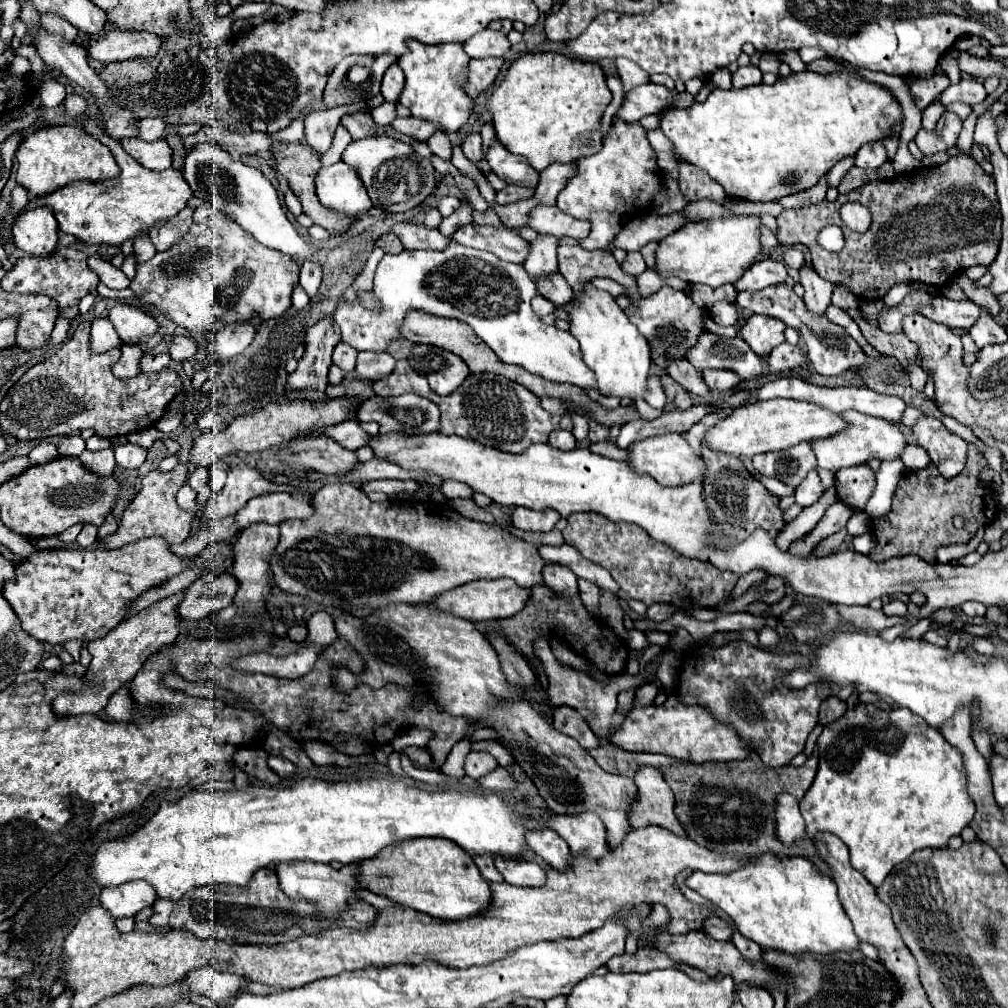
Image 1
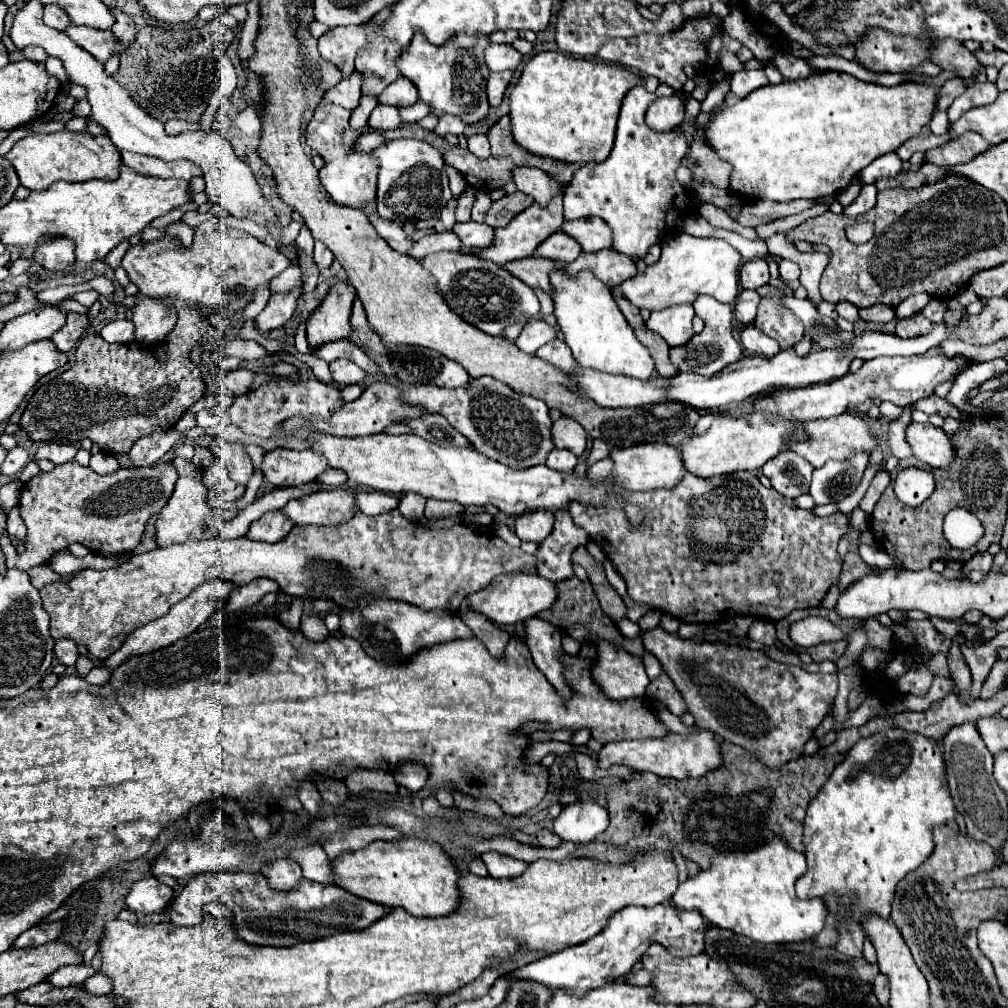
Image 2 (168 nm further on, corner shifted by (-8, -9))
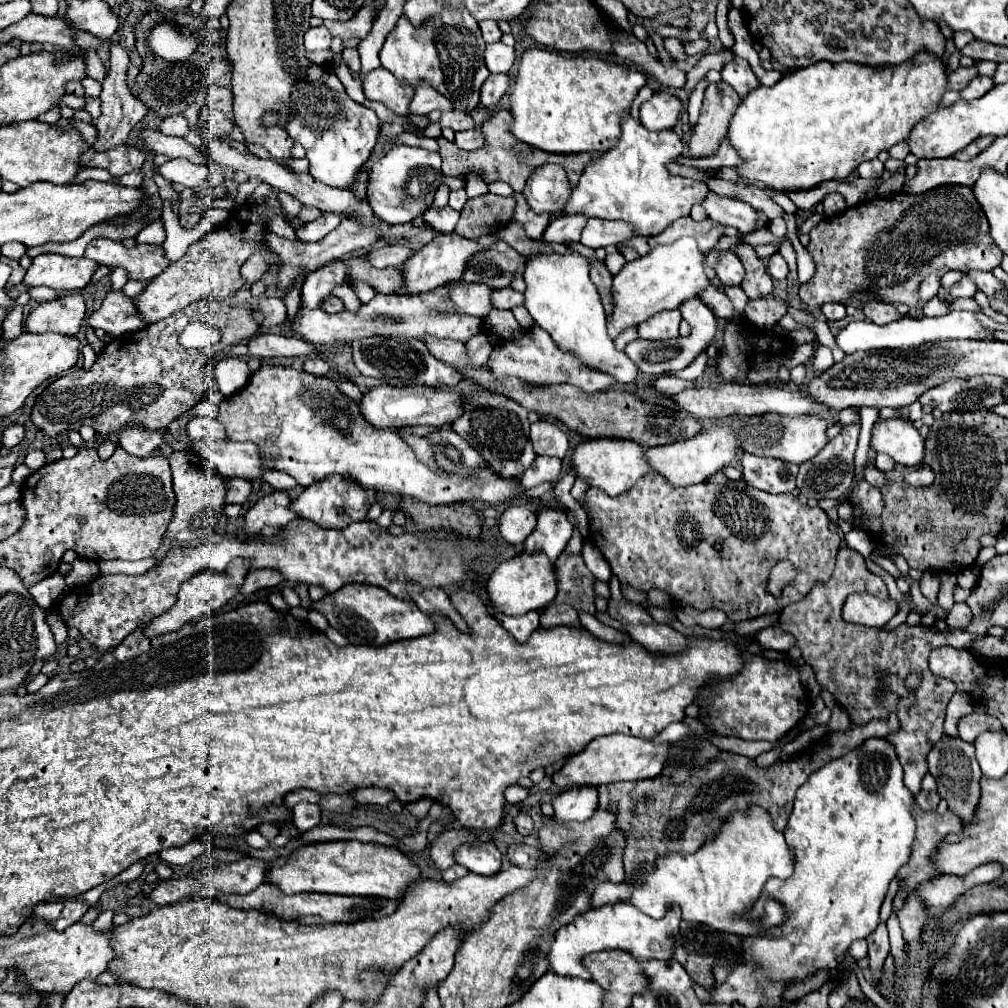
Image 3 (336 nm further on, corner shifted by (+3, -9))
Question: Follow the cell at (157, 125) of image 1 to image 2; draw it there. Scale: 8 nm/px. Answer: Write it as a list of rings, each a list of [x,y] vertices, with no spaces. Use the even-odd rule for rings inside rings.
[[[171,120],[171,122],[165,122],[165,130],[167,134],[181,134],[183,130],[195,130],[195,124],[187,124],[183,120]]]

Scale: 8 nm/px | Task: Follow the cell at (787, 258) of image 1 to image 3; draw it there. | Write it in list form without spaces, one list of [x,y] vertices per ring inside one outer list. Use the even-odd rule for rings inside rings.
[[[778,252],[772,254],[770,260],[768,260],[768,274],[774,280],[784,280],[788,276],[788,264],[786,264],[786,260]]]

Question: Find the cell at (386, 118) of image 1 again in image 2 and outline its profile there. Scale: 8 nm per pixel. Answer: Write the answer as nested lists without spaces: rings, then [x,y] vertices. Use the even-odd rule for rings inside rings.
[[[415,102],[413,106],[399,108],[399,116],[401,116],[403,122],[419,122],[427,114],[429,114],[429,106],[425,106],[423,102]]]

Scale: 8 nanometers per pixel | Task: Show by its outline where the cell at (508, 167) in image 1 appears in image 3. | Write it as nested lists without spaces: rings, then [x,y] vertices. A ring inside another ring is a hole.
[[[544,164],[528,178],[524,196],[534,212],[556,214],[556,210],[560,210],[560,206],[568,202],[570,190],[572,188],[564,168],[556,164]]]

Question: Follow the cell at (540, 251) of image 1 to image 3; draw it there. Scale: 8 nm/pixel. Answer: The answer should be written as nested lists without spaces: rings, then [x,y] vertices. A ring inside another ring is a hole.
[[[572,214],[572,218],[552,218],[548,228],[544,230],[546,242],[568,242],[580,240],[580,232],[588,218],[580,218],[580,214]]]

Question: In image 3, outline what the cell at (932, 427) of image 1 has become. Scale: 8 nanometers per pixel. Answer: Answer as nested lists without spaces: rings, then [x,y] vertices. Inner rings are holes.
[[[878,420],[872,428],[870,448],[878,454],[888,454],[894,462],[904,466],[918,466],[924,458],[924,438],[908,420]]]

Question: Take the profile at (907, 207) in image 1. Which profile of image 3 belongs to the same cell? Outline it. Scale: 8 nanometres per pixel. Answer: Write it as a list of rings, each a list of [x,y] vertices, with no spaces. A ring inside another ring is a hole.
[[[940,186],[918,196],[900,192],[894,198],[876,198],[854,208],[846,208],[842,214],[826,218],[810,230],[806,250],[816,264],[816,272],[806,284],[800,284],[798,296],[810,308],[828,302],[844,302],[856,292],[872,292],[882,302],[902,302],[912,308],[918,302],[916,288],[924,276],[932,272],[942,276],[948,270],[990,272],[1000,266],[1002,260],[1002,250],[990,238],[988,220],[976,202],[972,188],[966,186]]]

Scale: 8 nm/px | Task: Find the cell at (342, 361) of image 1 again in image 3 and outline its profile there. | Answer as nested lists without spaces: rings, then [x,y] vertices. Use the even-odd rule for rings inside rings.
[[[308,358],[304,362],[304,370],[314,374],[314,376],[326,376],[330,372],[330,364],[326,360],[322,360],[322,358]]]

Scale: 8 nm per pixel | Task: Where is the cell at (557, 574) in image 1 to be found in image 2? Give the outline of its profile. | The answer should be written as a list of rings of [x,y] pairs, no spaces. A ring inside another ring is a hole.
[[[557,510],[555,528],[543,540],[543,544],[535,556],[537,566],[539,566],[539,576],[547,578],[549,582],[563,582],[567,578],[573,578],[571,552],[577,546],[583,546],[587,542],[589,542],[587,532],[583,532],[579,526],[573,524],[569,512]]]

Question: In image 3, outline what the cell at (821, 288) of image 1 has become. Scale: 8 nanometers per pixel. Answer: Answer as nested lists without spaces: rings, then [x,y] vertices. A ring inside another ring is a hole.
[[[708,192],[708,198],[704,198],[702,208],[708,214],[708,218],[724,226],[734,226],[740,234],[748,234],[756,226],[756,210],[746,202],[730,200],[714,192]]]

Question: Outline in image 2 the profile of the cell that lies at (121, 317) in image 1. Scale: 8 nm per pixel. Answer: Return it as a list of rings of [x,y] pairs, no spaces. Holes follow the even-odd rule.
[[[141,298],[131,310],[131,322],[135,326],[135,340],[153,346],[171,332],[177,322],[177,312],[167,300]]]

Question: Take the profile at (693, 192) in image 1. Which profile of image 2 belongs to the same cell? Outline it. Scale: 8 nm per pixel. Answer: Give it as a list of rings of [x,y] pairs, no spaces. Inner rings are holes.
[[[697,132],[693,144],[689,146],[687,154],[687,168],[697,182],[709,182],[715,188],[727,190],[729,188],[729,174],[731,166],[723,162],[707,144],[701,132]]]

